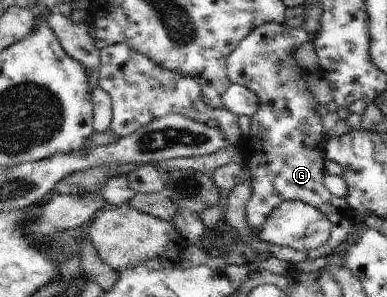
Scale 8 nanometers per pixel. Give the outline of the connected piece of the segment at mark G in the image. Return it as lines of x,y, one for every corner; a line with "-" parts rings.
264,23
244,38
244,40
232,51
227,58
227,73
232,82
244,85
254,91
258,96
258,110
251,116
251,127
247,132
246,140
251,143
246,148
252,150
250,161
245,163
253,174
252,196
245,206
246,222
252,231
261,231
268,215
283,202
302,201
311,204
314,208
320,209
333,224
328,241
317,249
306,249
299,251
292,247
283,247
276,244
263,244
264,248
271,256
288,263
298,263
303,260
314,260
324,258
332,253
332,250
342,243
353,229
354,211
346,202
345,198
334,196
328,188
324,186
323,178
327,175
325,156
327,152
327,140
324,138
324,128
322,127
322,114
318,111
321,104
316,101
314,94
308,89
306,81
306,70
300,66
295,59
294,53
306,42
310,40
306,28
293,28
285,23

